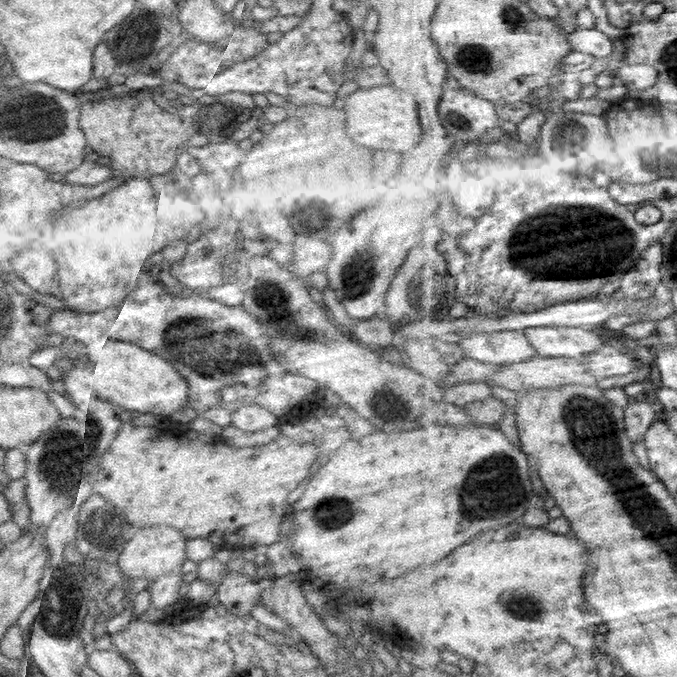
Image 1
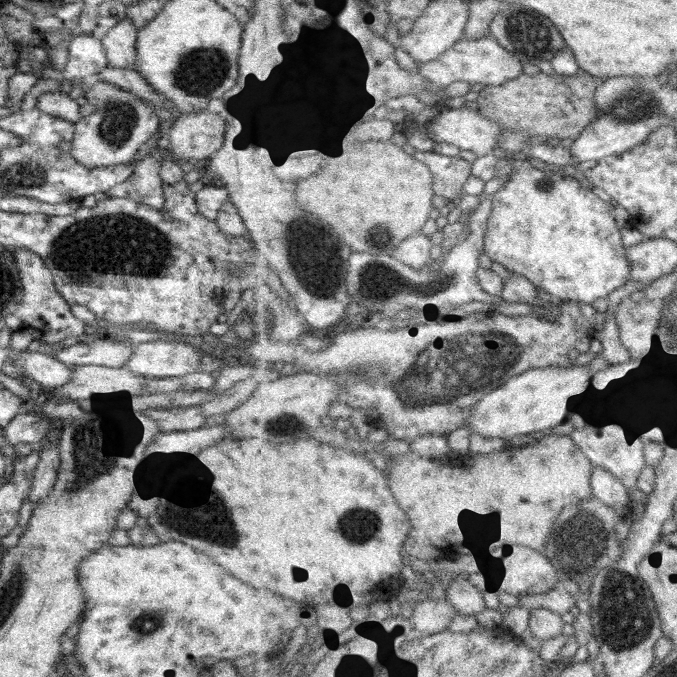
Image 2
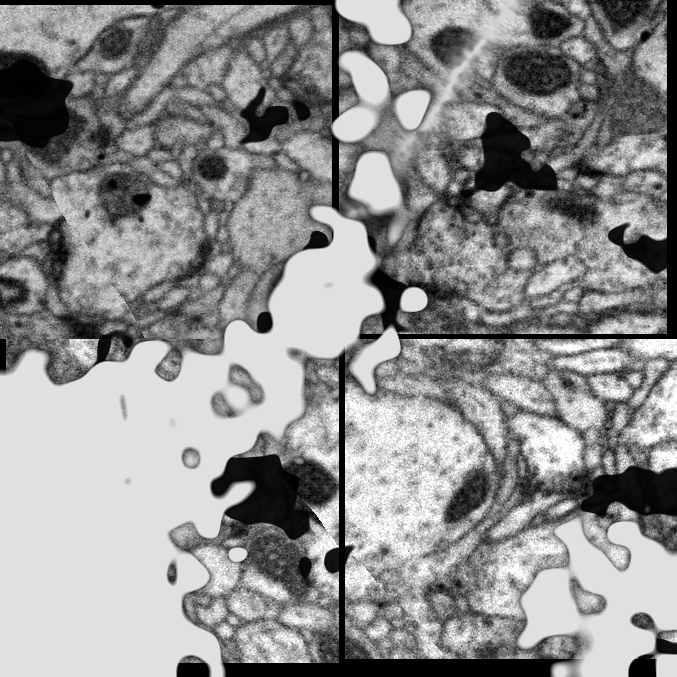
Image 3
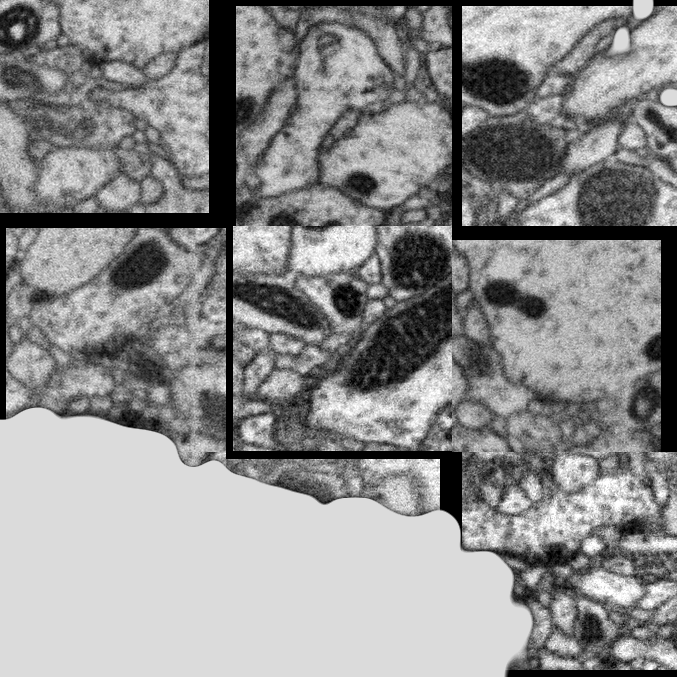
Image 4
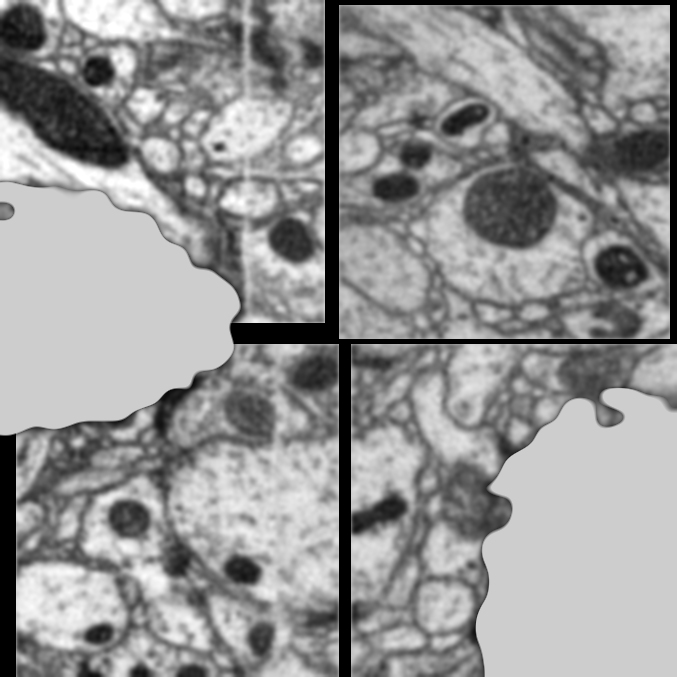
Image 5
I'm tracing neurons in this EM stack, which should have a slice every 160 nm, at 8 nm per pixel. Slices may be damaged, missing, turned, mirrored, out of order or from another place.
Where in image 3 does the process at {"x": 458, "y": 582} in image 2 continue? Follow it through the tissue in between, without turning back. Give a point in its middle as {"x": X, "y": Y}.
{"x": 246, "y": 606}

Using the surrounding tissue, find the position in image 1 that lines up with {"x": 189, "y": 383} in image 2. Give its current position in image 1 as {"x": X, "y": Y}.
{"x": 499, "y": 369}

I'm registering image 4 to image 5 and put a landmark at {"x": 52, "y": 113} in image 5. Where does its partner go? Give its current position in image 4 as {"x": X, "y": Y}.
{"x": 391, "y": 354}

